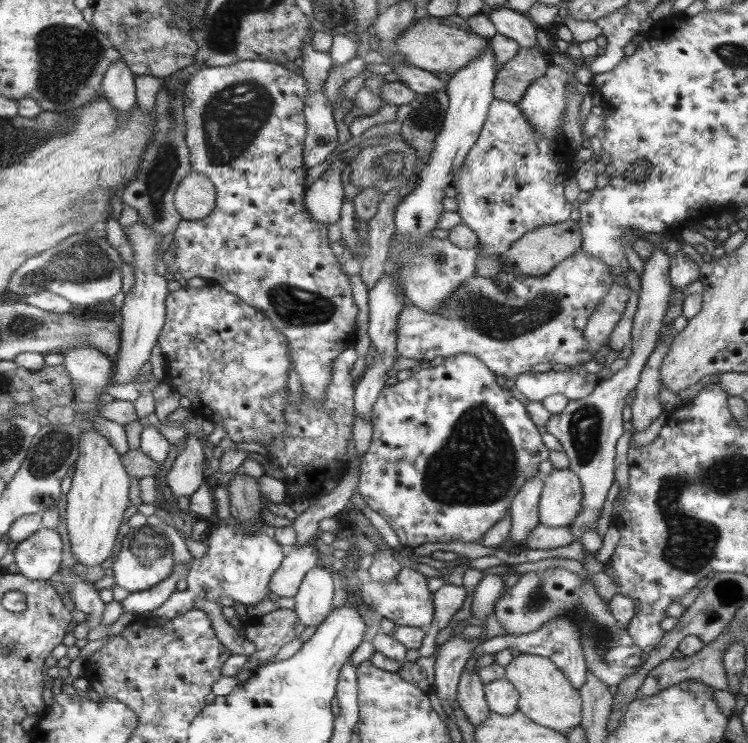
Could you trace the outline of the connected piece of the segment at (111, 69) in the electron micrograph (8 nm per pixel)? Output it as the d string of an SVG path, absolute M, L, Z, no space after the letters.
M123 60L112 62L105 69L100 84L101 95L117 111L121 124L127 124L131 107L135 106L136 94L134 89L134 74Z

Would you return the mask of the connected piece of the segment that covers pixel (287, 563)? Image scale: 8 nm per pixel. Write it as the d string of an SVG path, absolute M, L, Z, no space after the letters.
M312 541L300 544L297 548L287 549L279 568L272 574L268 583L271 588L269 592L279 598L296 597L304 574L321 562L322 555Z

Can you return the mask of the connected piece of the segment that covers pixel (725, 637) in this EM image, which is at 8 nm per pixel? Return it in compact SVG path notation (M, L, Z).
M719 634L713 641L704 646L700 653L687 656L686 658L672 658L661 662L658 666L651 669L644 678L643 684L636 692L636 698L648 697L654 695L656 692L662 691L664 688L669 688L671 685L677 684L681 681L695 680L705 683L712 689L717 690L730 690L725 670L723 670L721 655L723 651L731 645L732 638L729 634Z

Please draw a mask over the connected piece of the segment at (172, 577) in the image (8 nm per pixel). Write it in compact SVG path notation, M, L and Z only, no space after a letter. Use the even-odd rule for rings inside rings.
M185 563L174 564L172 571L159 583L149 590L129 593L120 602L123 613L134 615L135 613L149 614L153 610L158 610L169 599L169 596L176 592L175 585L181 576L186 574L189 565Z

